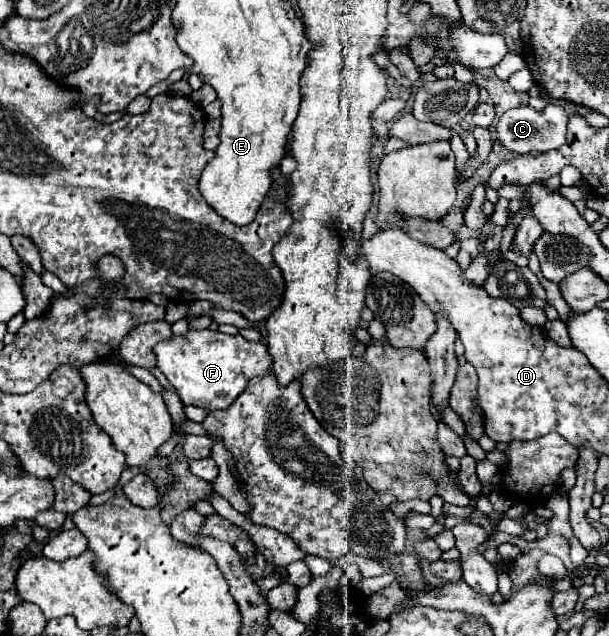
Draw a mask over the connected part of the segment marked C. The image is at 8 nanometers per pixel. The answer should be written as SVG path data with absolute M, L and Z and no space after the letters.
M547 103L545 109L535 111L531 107L517 107L517 109L509 109L499 121L497 121L497 135L499 141L513 153L531 153L531 151L551 151L551 149L559 149L565 143L565 127L567 127L567 111L561 105L555 103Z

